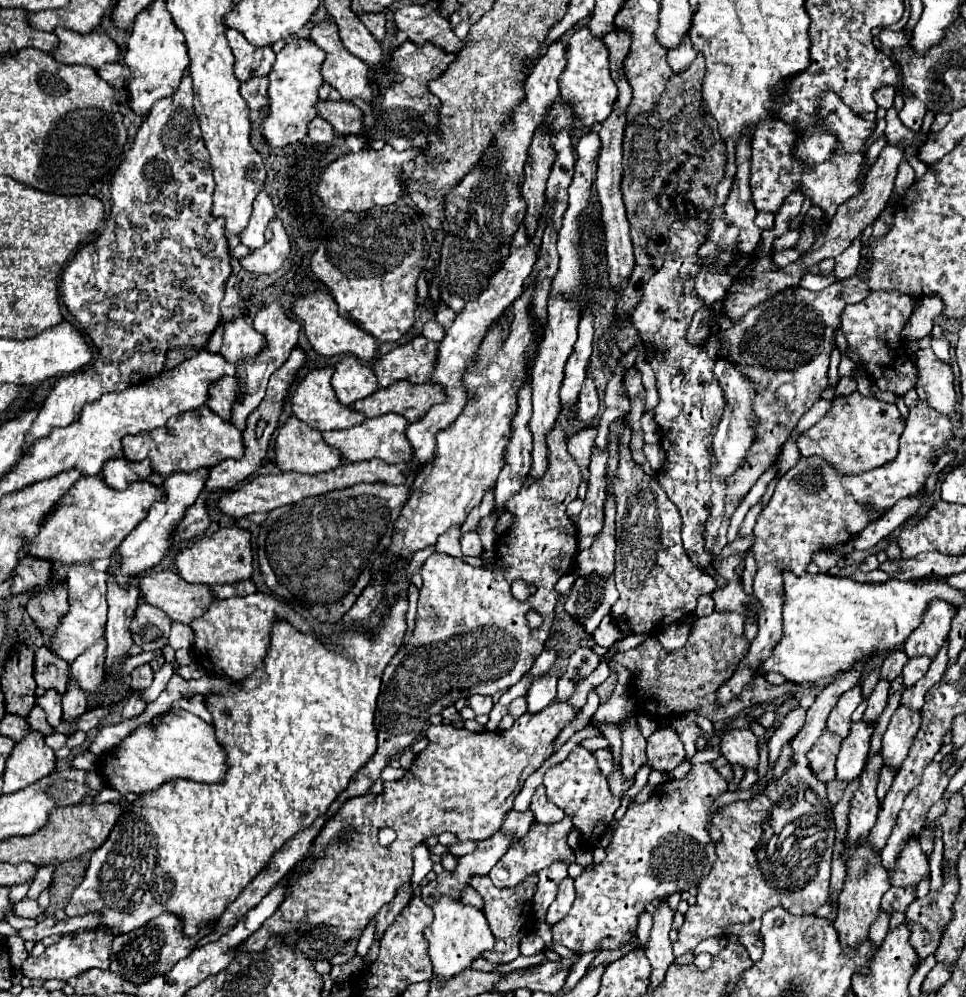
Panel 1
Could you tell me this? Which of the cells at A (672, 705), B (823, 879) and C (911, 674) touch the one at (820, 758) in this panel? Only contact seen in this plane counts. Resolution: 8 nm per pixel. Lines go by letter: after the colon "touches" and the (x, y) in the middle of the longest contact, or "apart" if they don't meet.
A: apart
B: touches (806, 759)
C: apart

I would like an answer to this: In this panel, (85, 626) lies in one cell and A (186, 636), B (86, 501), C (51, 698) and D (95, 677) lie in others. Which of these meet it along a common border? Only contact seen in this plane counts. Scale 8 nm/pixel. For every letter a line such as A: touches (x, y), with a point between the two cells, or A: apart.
A: apart
B: touches (79, 563)
C: apart
D: touches (85, 649)

